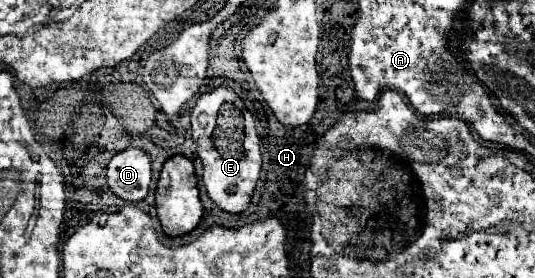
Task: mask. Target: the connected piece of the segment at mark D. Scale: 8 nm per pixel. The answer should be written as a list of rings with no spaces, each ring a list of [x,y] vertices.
[[[141,148],[117,152],[107,164],[107,186],[123,200],[143,200],[151,184],[151,156]]]

